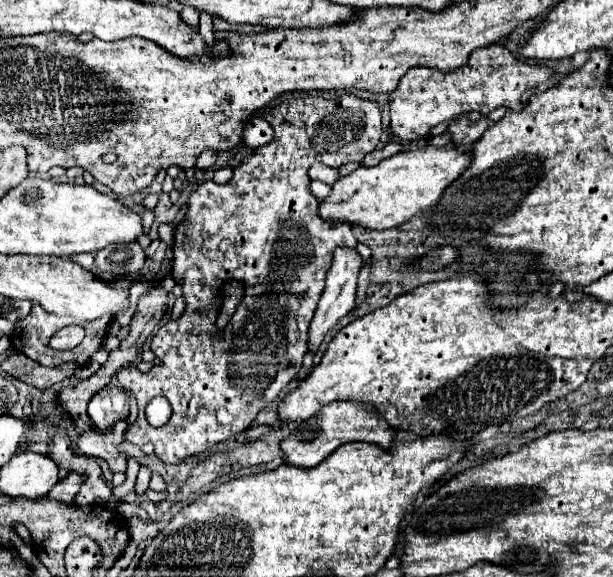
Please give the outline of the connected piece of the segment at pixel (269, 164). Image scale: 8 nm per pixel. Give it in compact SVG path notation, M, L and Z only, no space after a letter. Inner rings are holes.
M343 96L337 100L301 98L271 108L267 120L275 130L275 140L261 146L255 150L253 158L239 164L227 184L217 184L213 180L203 182L187 200L189 212L175 228L171 270L173 278L183 284L187 312L175 324L163 324L151 340L151 350L163 360L161 366L153 366L149 372L127 366L117 374L119 384L127 386L139 404L139 416L127 428L125 438L139 448L151 442L157 458L165 464L181 464L187 458L207 452L245 432L255 416L297 376L307 352L307 328L323 292L333 250L337 246L357 246L349 224L327 224L327 220L319 216L319 200L309 190L311 178L307 170L315 162L335 170L347 162L361 164L365 154L375 150L381 136L379 104L357 96ZM225 280L245 282L245 302L241 302L227 328L215 332L213 322L219 304L215 304L211 296ZM153 396L165 396L173 408L169 422L161 428L151 426L145 418L145 406Z

